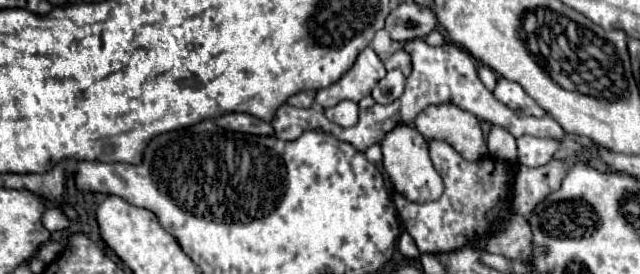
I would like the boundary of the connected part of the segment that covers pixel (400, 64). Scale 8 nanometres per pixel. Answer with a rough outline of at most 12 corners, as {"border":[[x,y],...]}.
{"border":[[403,49],[389,57],[387,65],[405,77],[411,73],[411,57]]}

